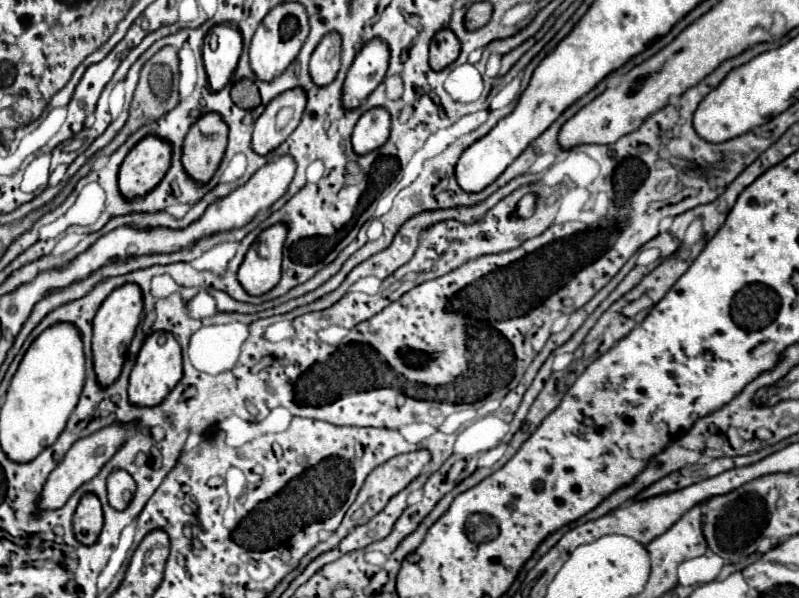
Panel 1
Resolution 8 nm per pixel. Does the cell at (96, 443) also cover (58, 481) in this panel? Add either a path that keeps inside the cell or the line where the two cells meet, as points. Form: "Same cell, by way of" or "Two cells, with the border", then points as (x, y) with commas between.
Same cell, by way of (78, 462)

